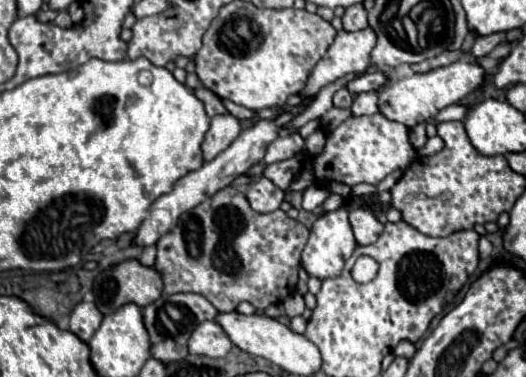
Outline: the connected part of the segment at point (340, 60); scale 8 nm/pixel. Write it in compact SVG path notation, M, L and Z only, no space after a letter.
M371 28L359 32L343 32L339 30L335 42L329 46L327 54L317 62L317 66L309 72L307 84L301 96L315 96L323 86L343 78L345 74L365 72L369 68L369 54L375 46L375 34Z

